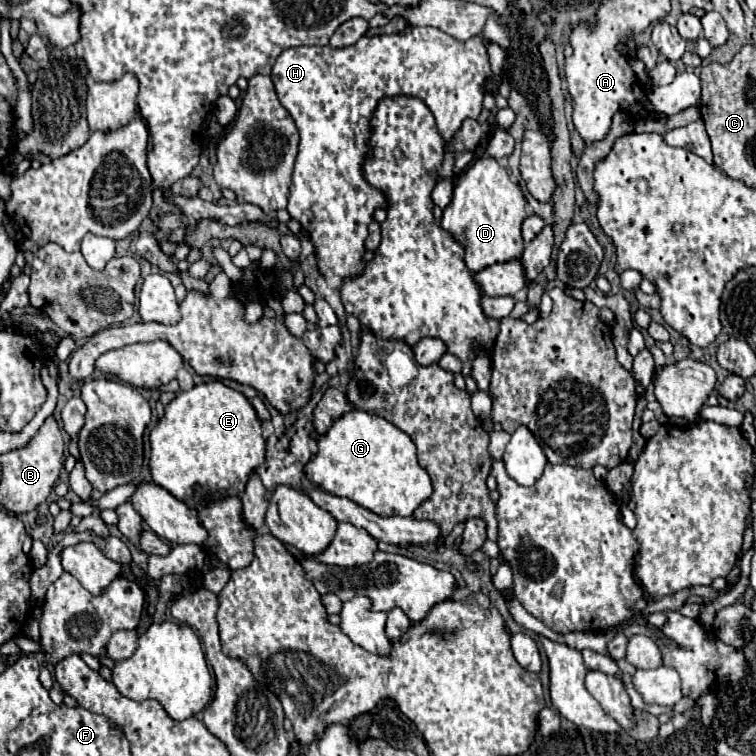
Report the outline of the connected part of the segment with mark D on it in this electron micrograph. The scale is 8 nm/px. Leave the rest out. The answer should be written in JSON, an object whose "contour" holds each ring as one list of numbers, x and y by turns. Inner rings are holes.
{"contour":[[479,158,457,180,453,200,443,210,441,228,465,248,467,268,479,272,491,264,521,258,521,224,527,218,525,204,527,200,521,188,509,180,507,168,501,168,495,158]]}

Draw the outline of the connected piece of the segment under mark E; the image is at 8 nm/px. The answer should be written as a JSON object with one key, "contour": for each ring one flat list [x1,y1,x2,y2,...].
{"contour":[[205,382,205,384,197,384,193,386,191,390,187,392,177,392,177,396,165,406,165,416,159,420,159,424,155,426,155,430,151,432,151,460,149,460,149,468,151,468,151,476,153,476,153,482,159,484,161,488,165,488,167,492,171,492,175,498,183,500,189,508,201,508,201,506,207,506,209,502,213,502,217,496,235,496,239,494,239,490,235,490,235,484,241,480,241,490,245,490,245,484,249,480,249,474,255,472,255,468,259,464,263,464,265,460,265,438,261,436,261,420,255,412,255,408,251,406,251,402,237,390,225,386,223,382]]}

